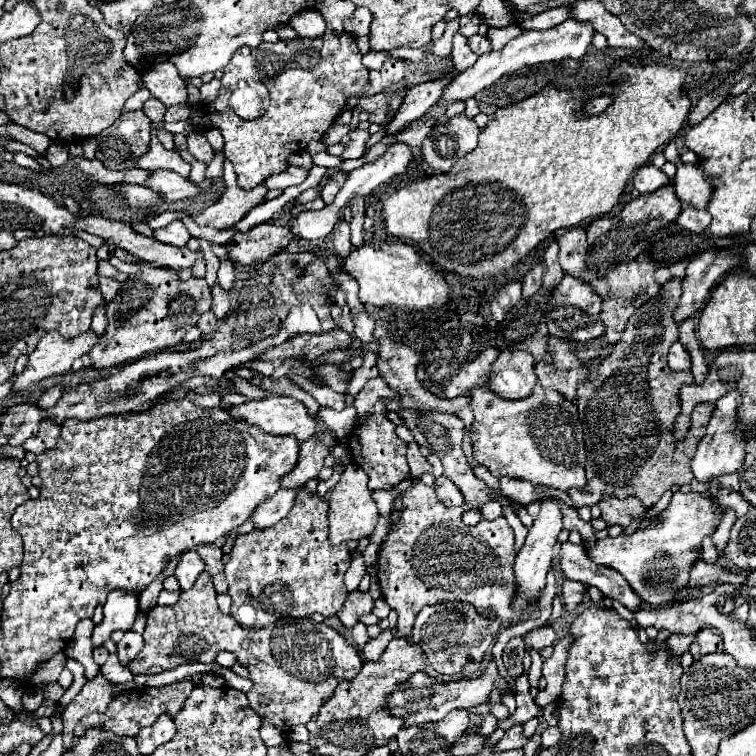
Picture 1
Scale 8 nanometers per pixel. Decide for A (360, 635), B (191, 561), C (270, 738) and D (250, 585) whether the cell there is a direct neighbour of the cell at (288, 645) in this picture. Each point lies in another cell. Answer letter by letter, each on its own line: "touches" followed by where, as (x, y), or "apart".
A: touches (354, 644)
B: touches (193, 583)
C: touches (272, 724)
D: touches (267, 625)

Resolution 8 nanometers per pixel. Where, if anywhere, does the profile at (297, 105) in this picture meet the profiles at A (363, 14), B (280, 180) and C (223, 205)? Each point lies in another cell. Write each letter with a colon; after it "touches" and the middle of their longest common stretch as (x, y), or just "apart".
A: touches (354, 41)
B: touches (275, 173)
C: touches (236, 178)

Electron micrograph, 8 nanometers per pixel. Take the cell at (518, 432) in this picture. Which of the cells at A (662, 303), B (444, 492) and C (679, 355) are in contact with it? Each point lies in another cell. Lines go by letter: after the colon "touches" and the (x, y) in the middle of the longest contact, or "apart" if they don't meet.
A: touches (585, 450)
B: apart
C: apart

